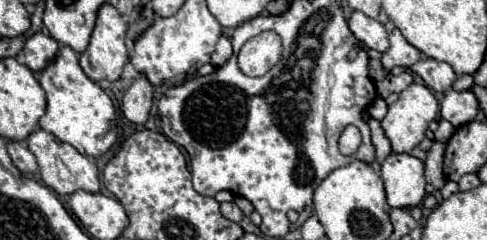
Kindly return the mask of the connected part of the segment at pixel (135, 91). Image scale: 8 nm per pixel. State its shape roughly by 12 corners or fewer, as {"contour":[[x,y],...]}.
{"contour":[[138,77],[124,93],[122,113],[142,125],[152,107],[152,85]]}

